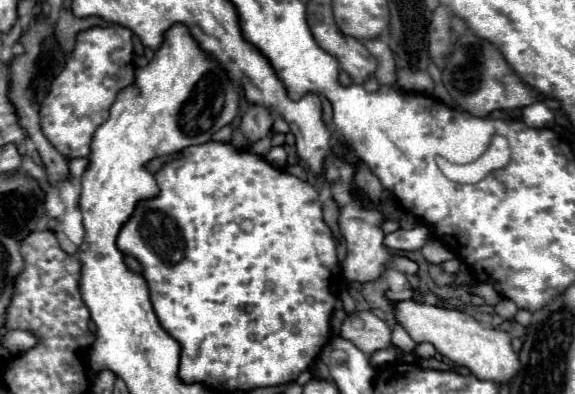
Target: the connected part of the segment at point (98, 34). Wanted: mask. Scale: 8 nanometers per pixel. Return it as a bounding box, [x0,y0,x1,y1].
[40,26,134,158]

